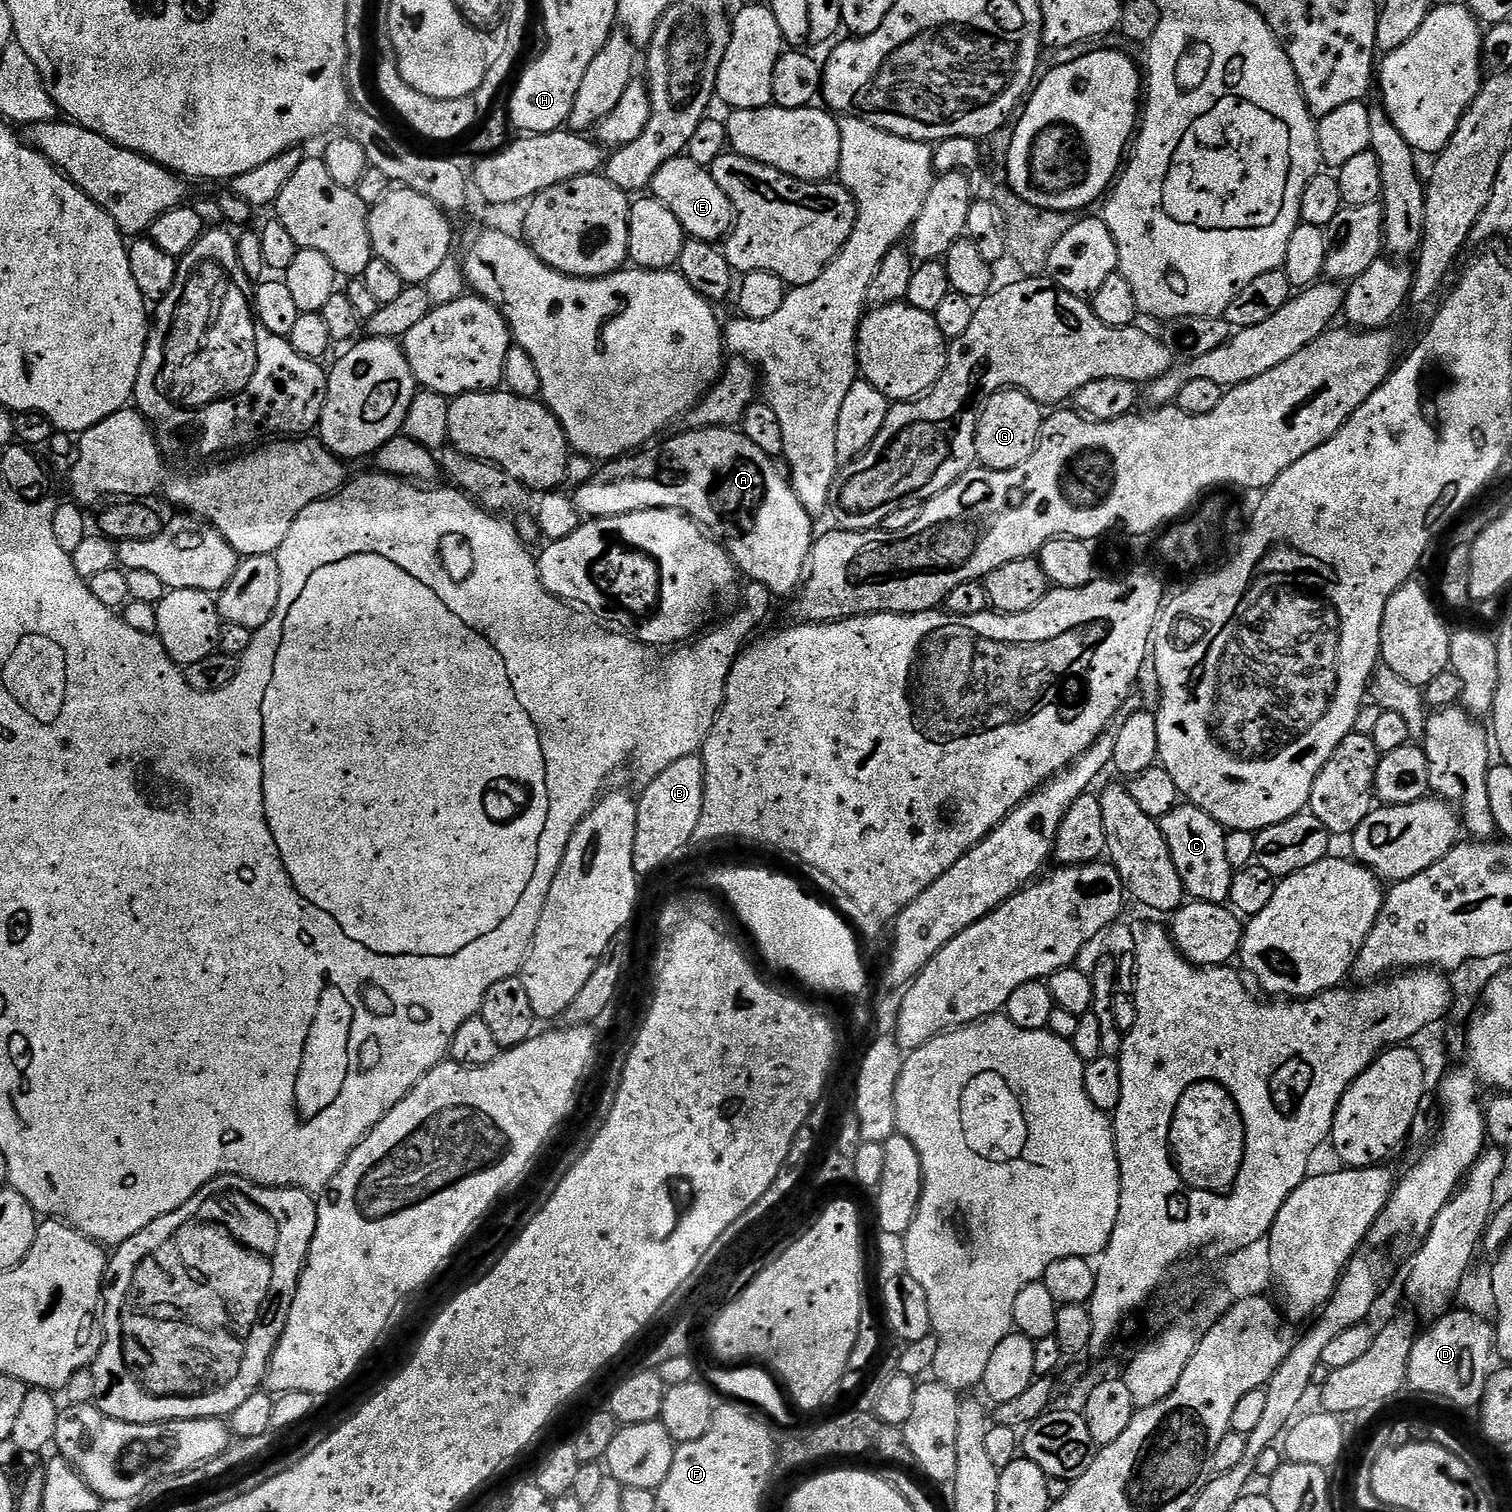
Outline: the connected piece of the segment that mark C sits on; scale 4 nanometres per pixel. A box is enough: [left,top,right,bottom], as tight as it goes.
[1158,802,1234,905]

